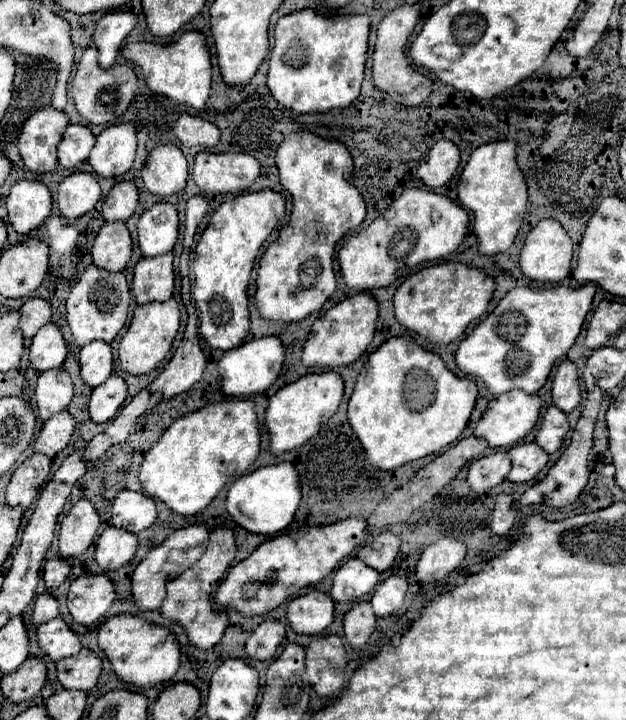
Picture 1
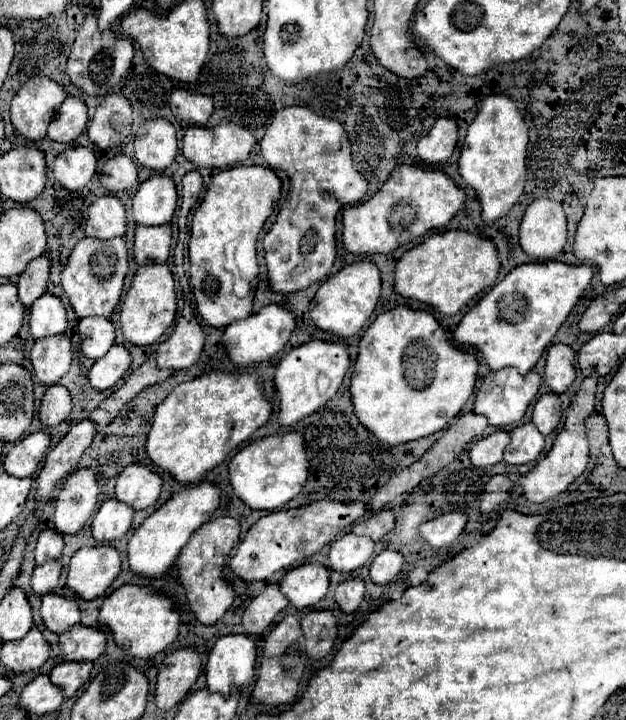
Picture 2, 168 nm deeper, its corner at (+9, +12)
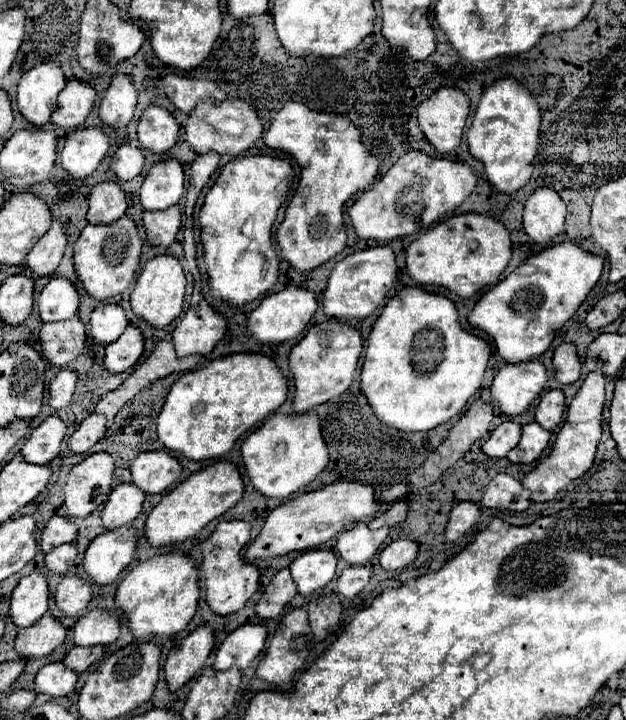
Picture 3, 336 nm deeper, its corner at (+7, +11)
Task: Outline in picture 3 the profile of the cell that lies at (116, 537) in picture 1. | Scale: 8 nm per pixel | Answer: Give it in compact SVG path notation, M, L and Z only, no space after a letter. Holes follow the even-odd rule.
M121 483L117 485L105 507L103 507L103 525L107 529L115 529L121 525L131 525L133 519L141 513L141 505L143 505L145 493L141 493L141 489L137 489L137 485L133 483Z

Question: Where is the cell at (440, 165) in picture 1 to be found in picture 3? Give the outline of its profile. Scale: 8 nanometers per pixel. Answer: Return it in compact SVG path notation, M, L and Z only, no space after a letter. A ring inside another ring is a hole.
M441 87L417 107L417 121L439 153L453 153L461 143L469 105L469 97L461 89Z

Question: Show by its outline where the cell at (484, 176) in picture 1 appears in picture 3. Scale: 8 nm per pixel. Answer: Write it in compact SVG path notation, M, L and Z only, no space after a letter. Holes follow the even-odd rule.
M497 79L479 99L473 115L473 123L467 131L469 151L477 157L487 171L489 183L501 193L515 193L521 189L533 173L533 161L539 149L541 109L535 97L517 79Z

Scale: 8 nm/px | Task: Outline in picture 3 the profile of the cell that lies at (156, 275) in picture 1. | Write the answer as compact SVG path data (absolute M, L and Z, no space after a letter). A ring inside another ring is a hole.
M171 205L161 213L143 213L143 227L147 231L151 245L169 247L181 227L181 209L179 205Z

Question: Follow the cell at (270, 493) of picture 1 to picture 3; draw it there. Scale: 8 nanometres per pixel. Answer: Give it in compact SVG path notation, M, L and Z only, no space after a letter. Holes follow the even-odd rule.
M315 411L309 413L273 413L259 429L249 433L243 447L243 463L251 483L265 497L287 499L303 491L329 463L329 451L321 435L321 419Z

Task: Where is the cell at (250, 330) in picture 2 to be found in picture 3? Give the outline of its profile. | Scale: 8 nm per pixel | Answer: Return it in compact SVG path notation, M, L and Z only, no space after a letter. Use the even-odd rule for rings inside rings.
M287 285L285 289L267 295L259 307L249 315L249 331L253 333L255 339L265 341L265 343L281 343L293 337L299 337L301 331L309 325L313 313L317 311L317 295L305 287L295 287Z

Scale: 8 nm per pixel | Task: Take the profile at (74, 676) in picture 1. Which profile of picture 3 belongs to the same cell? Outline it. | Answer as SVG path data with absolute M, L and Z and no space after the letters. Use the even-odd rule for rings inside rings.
M93 609L85 613L75 629L73 629L73 643L83 645L83 647L93 647L93 645L111 645L119 633L121 633L121 621L117 613L103 611L103 609Z

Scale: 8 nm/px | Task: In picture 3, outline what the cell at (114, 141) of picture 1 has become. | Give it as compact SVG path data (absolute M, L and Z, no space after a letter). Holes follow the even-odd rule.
M115 73L111 77L109 89L101 99L99 117L105 125L123 129L133 119L135 105L137 105L137 89L131 77L125 73Z

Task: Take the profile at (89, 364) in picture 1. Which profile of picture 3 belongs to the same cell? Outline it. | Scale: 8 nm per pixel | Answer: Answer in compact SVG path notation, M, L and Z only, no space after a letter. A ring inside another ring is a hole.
M99 305L91 313L91 321L89 321L91 335L101 345L109 345L115 339L119 339L119 335L127 329L127 325L129 319L121 305Z

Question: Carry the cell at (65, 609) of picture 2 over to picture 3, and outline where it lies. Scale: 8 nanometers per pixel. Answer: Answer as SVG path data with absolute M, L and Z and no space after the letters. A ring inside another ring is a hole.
M65 575L57 585L55 601L65 615L79 615L93 599L91 583L79 575Z

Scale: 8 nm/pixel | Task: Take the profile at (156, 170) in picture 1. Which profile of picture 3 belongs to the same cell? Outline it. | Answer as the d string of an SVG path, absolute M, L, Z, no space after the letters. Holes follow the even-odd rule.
M147 107L137 123L139 145L153 153L167 153L175 145L177 133L179 125L165 107Z

